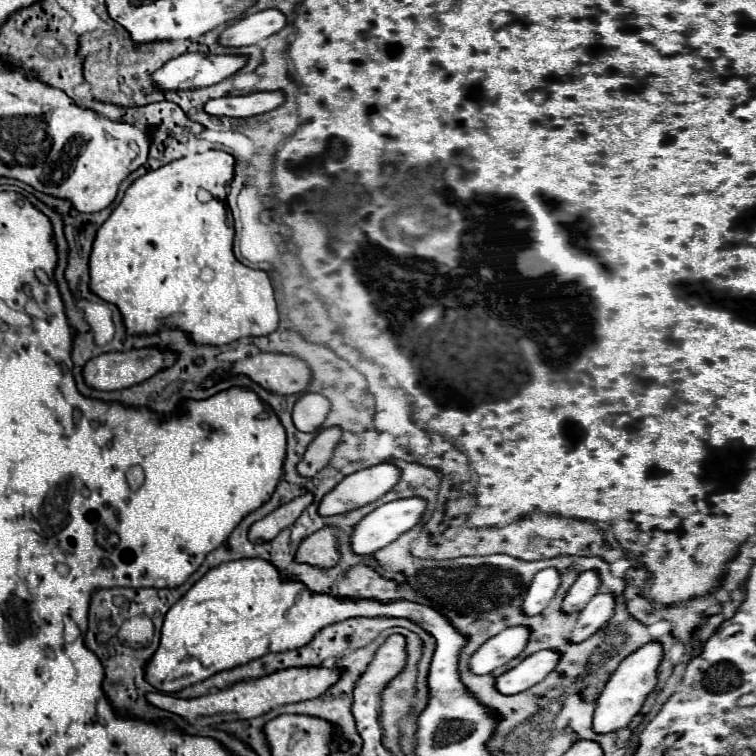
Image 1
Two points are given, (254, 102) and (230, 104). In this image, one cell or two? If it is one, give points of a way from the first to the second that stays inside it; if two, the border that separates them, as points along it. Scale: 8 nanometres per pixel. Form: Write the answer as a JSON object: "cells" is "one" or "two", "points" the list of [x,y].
{"cells":"one","points":[[242,103]]}

